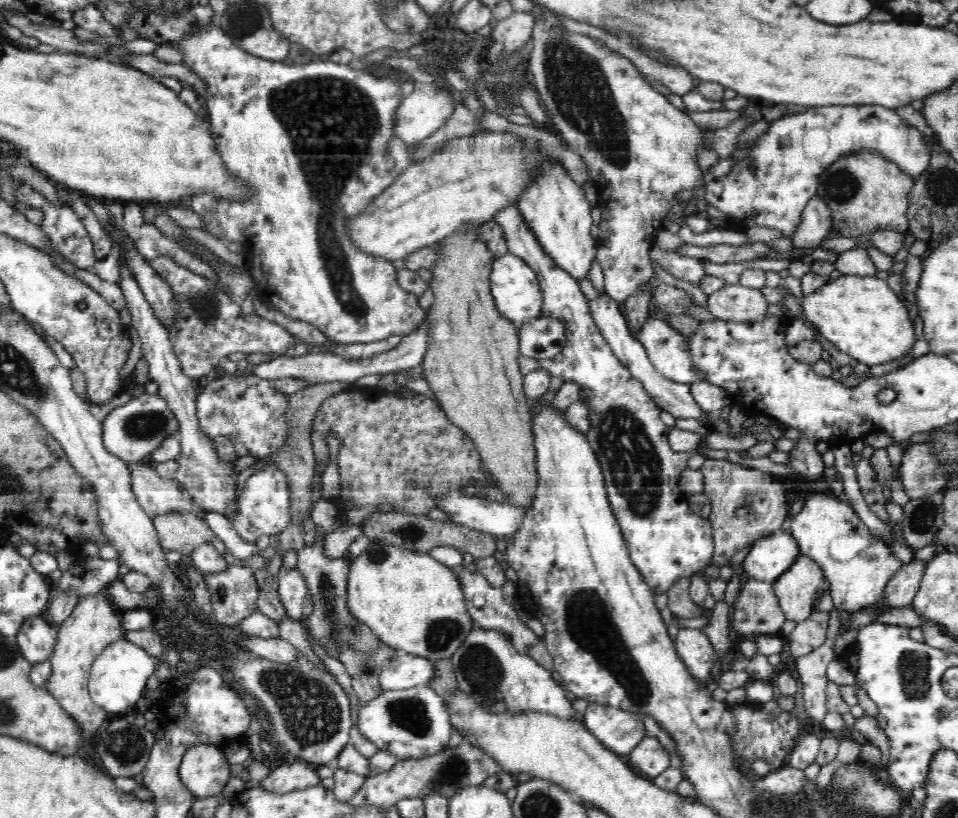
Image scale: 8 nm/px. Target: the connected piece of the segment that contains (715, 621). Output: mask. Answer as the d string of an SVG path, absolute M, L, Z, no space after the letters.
M723 600L716 602L709 622L702 627L702 632L712 643L716 658L724 658L728 650L735 650L730 641L730 622L732 611Z

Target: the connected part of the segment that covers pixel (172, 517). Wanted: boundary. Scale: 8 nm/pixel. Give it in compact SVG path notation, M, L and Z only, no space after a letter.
M160 514L152 520L162 546L180 552L184 558L190 558L198 546L214 542L214 531L191 514Z

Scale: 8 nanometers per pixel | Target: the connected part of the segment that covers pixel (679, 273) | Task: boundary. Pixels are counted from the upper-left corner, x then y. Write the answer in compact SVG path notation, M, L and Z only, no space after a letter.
M654 244L649 250L651 264L660 266L668 274L691 284L698 284L705 278L707 272L699 258L678 255L676 251L664 251Z

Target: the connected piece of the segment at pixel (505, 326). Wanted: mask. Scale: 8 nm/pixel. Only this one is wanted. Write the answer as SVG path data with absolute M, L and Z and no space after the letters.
M468 221L467 223L464 223L463 225L460 225L459 228L456 228L454 232L450 234L450 236L443 237L442 240L440 240L437 243L437 256L435 258L435 261L433 262L433 265L430 268L430 271L433 274L433 278L431 280L431 285L424 285L424 286L430 286L434 297L435 301L431 305L431 307L428 310L428 338L427 338L427 352L426 355L423 358L423 362L421 366L423 367L423 373L428 381L428 384L430 386L430 389L432 389L432 392L435 394L435 398L438 400L440 403L440 406L442 407L442 410L446 413L446 416L450 419L450 422L453 422L455 425L458 425L462 430L465 431L465 433L469 436L469 438L474 442L474 445L477 446L478 453L481 454L483 458L486 460L485 464L485 469L492 474L495 478L498 480L501 480L501 489L504 494L506 494L507 502L510 504L513 504L514 506L521 506L524 511L530 510L530 506L532 506L532 502L534 502L534 494L535 494L535 482L538 480L538 473L537 473L537 457L536 457L536 448L534 447L534 435L533 435L533 427L531 424L531 407L529 406L529 403L526 398L526 393L523 390L523 379L524 375L522 375L520 366L518 364L518 359L519 359L519 330L520 326L514 324L514 322L510 321L509 318L505 318L503 314L501 314L501 311L498 310L497 302L494 300L493 293L491 292L491 282L489 279L490 273L492 272L492 265L493 265L493 251L490 250L488 247L488 243L480 237L480 226L482 226L482 223L480 221Z

